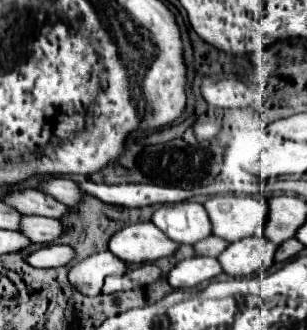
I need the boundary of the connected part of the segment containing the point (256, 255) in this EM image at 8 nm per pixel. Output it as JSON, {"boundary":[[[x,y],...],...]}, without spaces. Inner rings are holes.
{"boundary":[[[247,237],[231,243],[217,259],[223,271],[231,277],[247,277],[261,269],[273,265],[277,245],[267,241],[267,237]]]}

